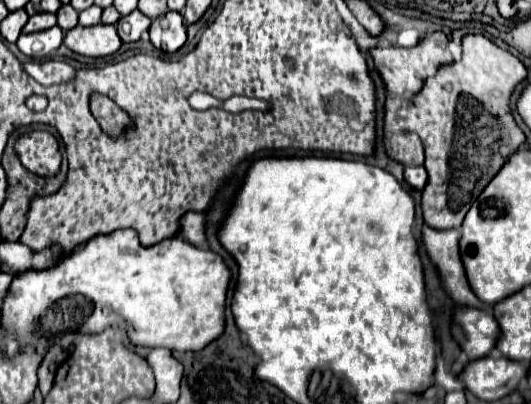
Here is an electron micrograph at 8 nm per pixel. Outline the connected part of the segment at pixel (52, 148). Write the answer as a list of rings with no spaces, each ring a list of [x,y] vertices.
[[[32,130],[20,136],[16,142],[16,154],[20,162],[36,176],[54,176],[60,170],[60,146],[50,132]]]

